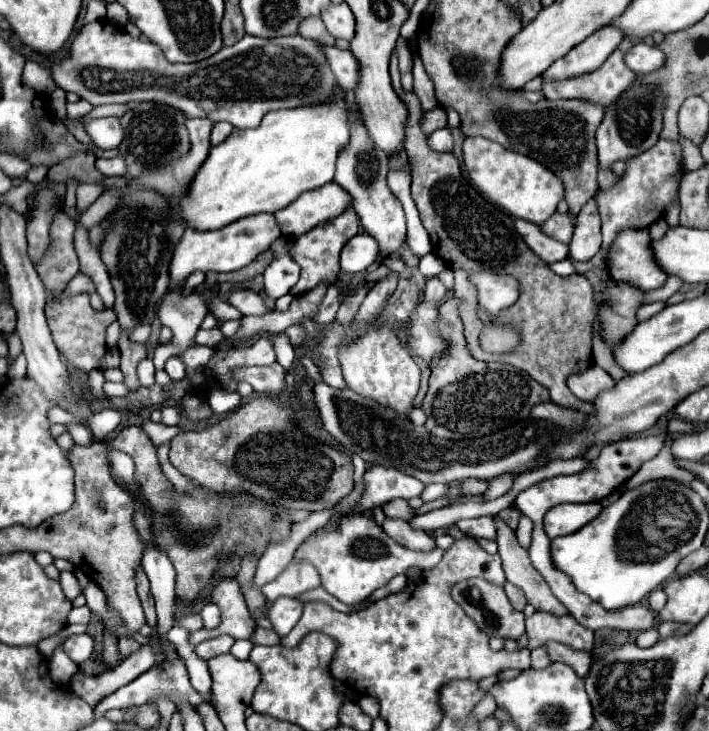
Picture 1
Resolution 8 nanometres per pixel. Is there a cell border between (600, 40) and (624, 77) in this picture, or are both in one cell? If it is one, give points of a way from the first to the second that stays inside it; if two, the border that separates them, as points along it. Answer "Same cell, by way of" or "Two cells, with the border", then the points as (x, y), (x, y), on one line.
Two cells, with the border (544, 79), (566, 80), (571, 77), (584, 75), (585, 73), (592, 73), (607, 60), (607, 57), (616, 48), (621, 48)

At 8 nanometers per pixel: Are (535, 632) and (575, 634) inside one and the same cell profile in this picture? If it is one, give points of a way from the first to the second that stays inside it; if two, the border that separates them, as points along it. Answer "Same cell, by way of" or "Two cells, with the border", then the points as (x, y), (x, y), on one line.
Same cell, by way of (572, 637)

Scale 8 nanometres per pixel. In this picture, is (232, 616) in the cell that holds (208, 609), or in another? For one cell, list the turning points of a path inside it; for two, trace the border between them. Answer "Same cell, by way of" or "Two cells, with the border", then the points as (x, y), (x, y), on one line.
Two cells, with the border (204, 628), (218, 628), (220, 620), (222, 620), (222, 613), (220, 612), (219, 606), (215, 605), (215, 603), (212, 602)

